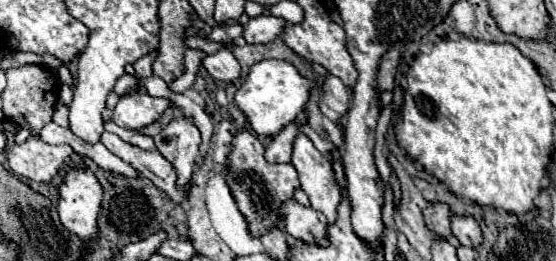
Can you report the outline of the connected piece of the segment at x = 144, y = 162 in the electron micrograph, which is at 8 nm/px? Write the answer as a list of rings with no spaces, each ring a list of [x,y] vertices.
[[[108,132],[102,134],[102,144],[122,160],[130,162],[138,172],[142,172],[144,178],[152,180],[160,190],[166,192],[166,196],[174,204],[182,206],[188,200],[190,184],[184,184],[184,186],[176,184],[176,170],[168,160],[164,160],[164,156],[160,156],[158,150],[152,150],[152,152],[140,150],[138,146],[132,146],[120,140],[116,134],[108,134]]]

